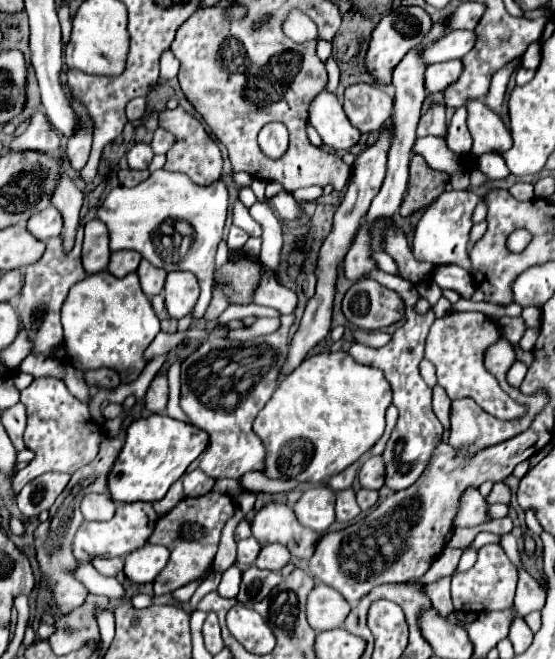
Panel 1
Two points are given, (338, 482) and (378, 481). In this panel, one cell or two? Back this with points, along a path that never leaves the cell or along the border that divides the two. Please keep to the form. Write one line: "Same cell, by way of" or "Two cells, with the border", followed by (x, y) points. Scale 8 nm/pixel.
Two cells, with the border (356, 483), (357, 474), (360, 470), (360, 467), (363, 465), (364, 458)

